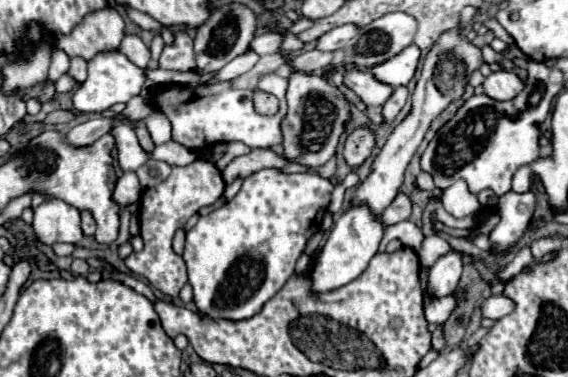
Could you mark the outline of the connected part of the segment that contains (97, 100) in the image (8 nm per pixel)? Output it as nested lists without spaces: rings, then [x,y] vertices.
[[[121,52],[97,54],[89,62],[87,80],[83,84],[79,84],[79,88],[73,92],[73,106],[81,114],[101,114],[105,110],[109,110],[113,104],[119,104],[119,102],[127,104],[133,96],[137,96],[141,92],[145,80],[147,80],[145,70],[141,70],[133,62],[129,62],[125,54],[121,54]]]

